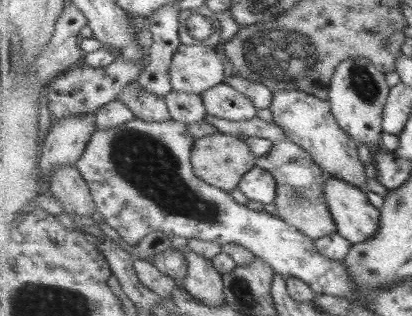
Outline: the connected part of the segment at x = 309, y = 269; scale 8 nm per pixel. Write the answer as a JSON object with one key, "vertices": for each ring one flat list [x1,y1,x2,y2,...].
{"vertices":[[137,119,128,121,122,126,116,126,116,128,108,128,108,130,98,130,95,128,95,132,92,134,91,140,88,142,82,157,76,164,81,171,82,177,88,182,89,188,95,204,97,205,97,211,101,213,105,223,115,229,118,235,131,245,140,243,146,235,154,233,154,231,163,231,168,235,177,235,189,239,198,238,204,241,215,241,224,244,240,244,255,253,256,257,262,258,266,263,272,266,272,269,278,274,290,275,290,277,297,277,305,281,317,294,332,295,339,298,347,297,348,293,355,291,355,283,349,274,348,268,344,265,343,261,333,260,329,257,323,256,318,250,315,244,315,239,308,237,302,230,298,229,295,225,290,225,285,218,280,218,275,212,267,213,265,210,255,211,254,209,248,209,244,204,238,203,232,199,230,192,225,189,220,189,218,186,210,185,209,182,204,181,201,177,198,177,193,170,193,161,191,156,193,153,193,147,195,144,195,138,188,133,186,124,180,121,164,121,164,122,150,122]]}

